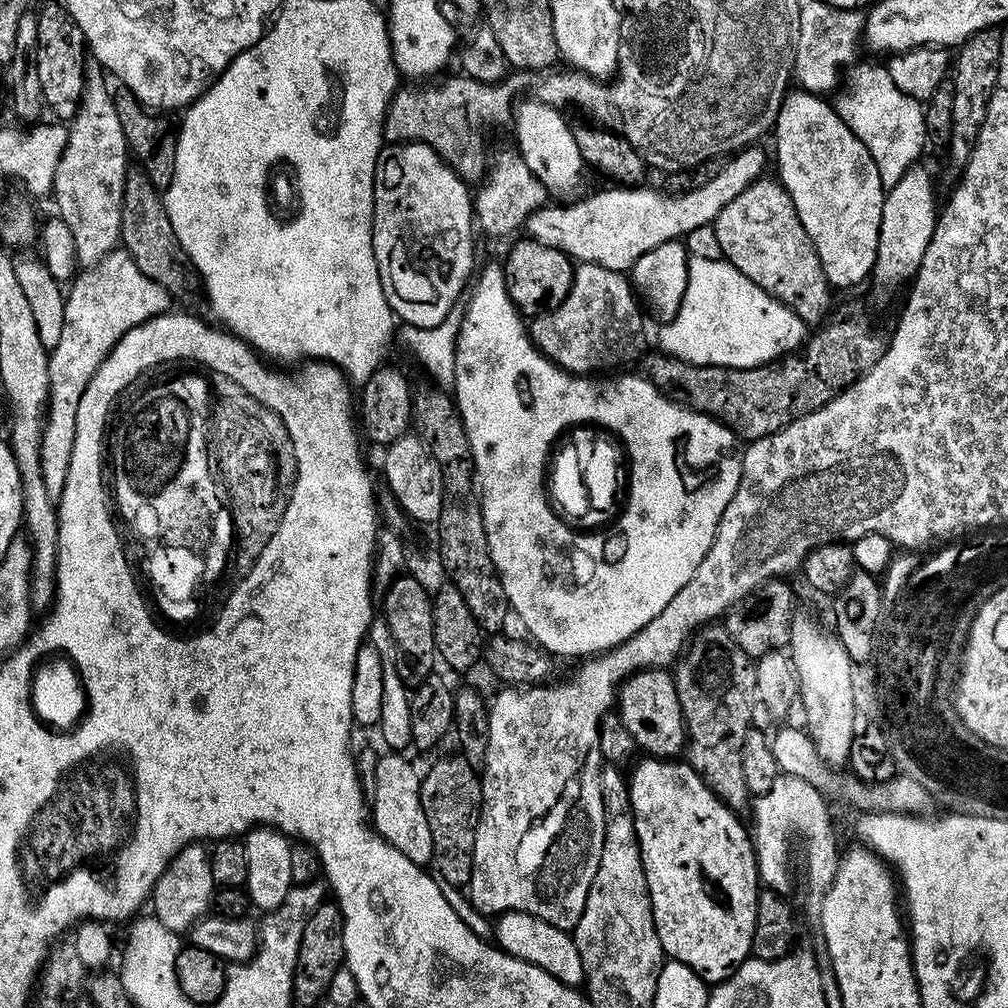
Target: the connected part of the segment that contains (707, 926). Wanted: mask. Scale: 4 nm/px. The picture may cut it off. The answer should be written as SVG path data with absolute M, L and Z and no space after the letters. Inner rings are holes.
M644 758L644 761L633 770L632 776L630 775L628 797L632 803L632 817L636 827L638 846L642 854L642 870L646 870L646 886L652 903L654 926L658 930L658 938L664 947L664 955L690 966L709 985L715 986L731 976L739 965L748 959L752 950L752 935L756 921L756 893L758 891L756 851L753 848L753 837L750 835L749 829L744 829L740 825L741 817L708 789L704 777L699 776L691 764L687 762L676 763L680 762L672 758Z

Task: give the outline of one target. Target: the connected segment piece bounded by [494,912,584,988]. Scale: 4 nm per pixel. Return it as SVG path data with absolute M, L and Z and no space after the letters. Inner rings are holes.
M505 912L494 924L494 938L501 951L518 957L527 964L534 964L546 970L551 977L558 978L564 985L579 987L584 980L582 960L577 944L567 929L553 926L542 919L536 919L525 912Z

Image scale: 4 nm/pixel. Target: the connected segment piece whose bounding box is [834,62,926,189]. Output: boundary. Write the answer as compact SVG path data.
M856 62L847 69L844 93L834 100L837 114L850 126L850 130L870 150L870 158L874 158L874 166L878 166L878 178L882 178L885 189L893 188L906 175L909 168L917 163L920 151L926 148L926 129L924 126L924 108L921 101L910 98L894 86L894 78L888 76L887 67L871 68L868 64Z

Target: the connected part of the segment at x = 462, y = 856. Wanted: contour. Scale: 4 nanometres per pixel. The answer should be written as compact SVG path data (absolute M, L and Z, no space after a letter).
M459 754L434 761L432 769L428 773L425 771L420 781L420 801L426 822L430 822L431 867L436 868L435 875L445 885L453 884L463 889L472 878L474 838L480 821L480 810L484 807L484 789L477 769L472 768L470 762L466 762L466 758Z

